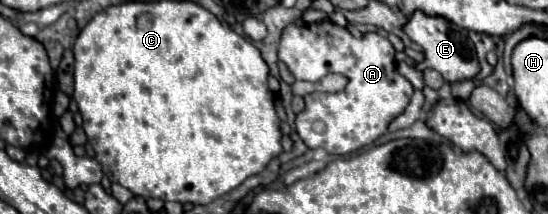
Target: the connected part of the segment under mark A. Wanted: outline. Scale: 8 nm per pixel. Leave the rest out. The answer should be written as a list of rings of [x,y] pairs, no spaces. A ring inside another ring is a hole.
[[[329,21],[301,27],[291,25],[283,31],[279,59],[295,79],[317,83],[329,73],[339,73],[349,79],[347,87],[339,93],[313,93],[305,97],[305,109],[297,115],[295,129],[309,149],[323,147],[329,153],[345,155],[371,145],[387,131],[389,121],[403,113],[413,95],[411,83],[395,71],[393,55],[395,49],[383,35],[367,33],[363,39],[355,39],[347,29]],[[317,121],[325,125],[325,131],[315,131]]]

